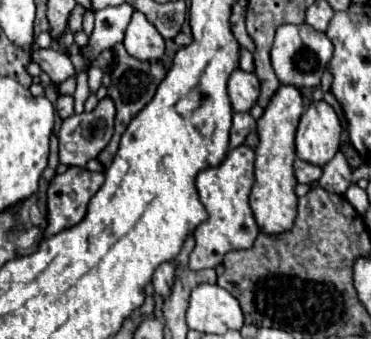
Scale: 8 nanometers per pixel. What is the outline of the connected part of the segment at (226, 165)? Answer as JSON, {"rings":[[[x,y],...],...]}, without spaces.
{"rings":[[[246,145],[232,149],[220,167],[210,167],[198,173],[196,189],[202,205],[208,211],[208,221],[194,231],[196,247],[190,253],[190,267],[194,271],[216,267],[222,263],[222,257],[228,251],[248,249],[254,245],[254,239],[258,235],[258,225],[248,205],[252,183],[254,183],[254,149]]]}

